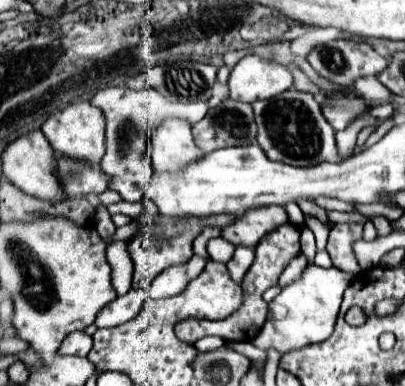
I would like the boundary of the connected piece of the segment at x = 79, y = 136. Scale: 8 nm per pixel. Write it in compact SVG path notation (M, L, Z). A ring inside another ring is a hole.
M77 102L77 104L71 104L69 108L63 108L51 114L45 120L41 130L59 156L73 158L73 160L85 160L91 166L99 166L105 154L105 118L101 116L101 110L91 106L89 102Z

